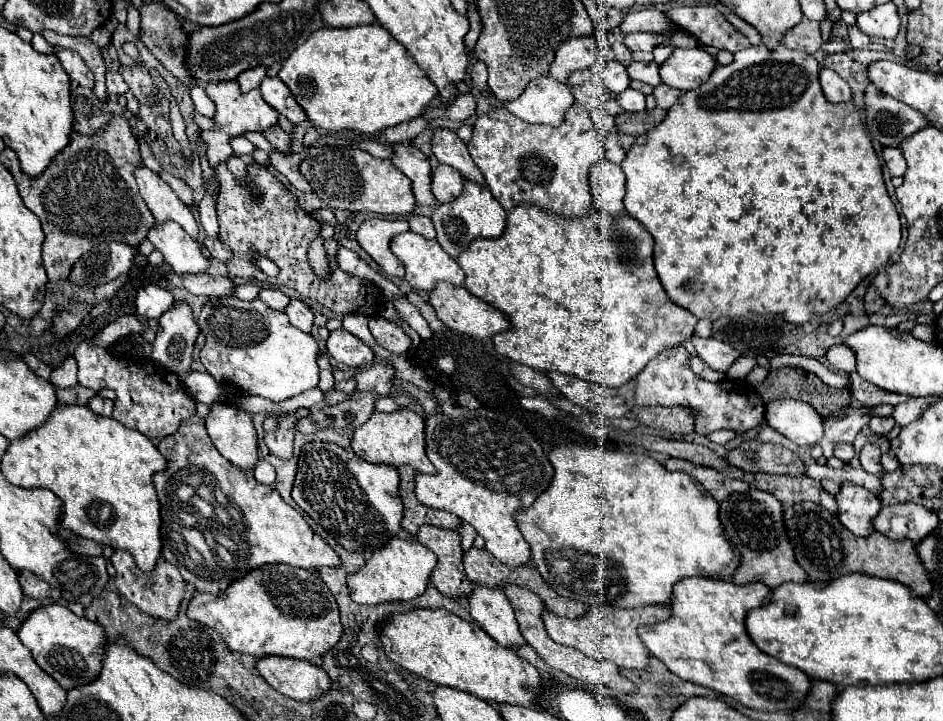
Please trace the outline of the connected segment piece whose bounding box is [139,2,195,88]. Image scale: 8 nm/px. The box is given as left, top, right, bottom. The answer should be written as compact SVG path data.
M149 2L139 8L141 32L139 38L147 50L183 84L193 88L193 80L185 68L181 68L181 48L185 48L185 32L181 30L181 18L167 10L159 2Z

